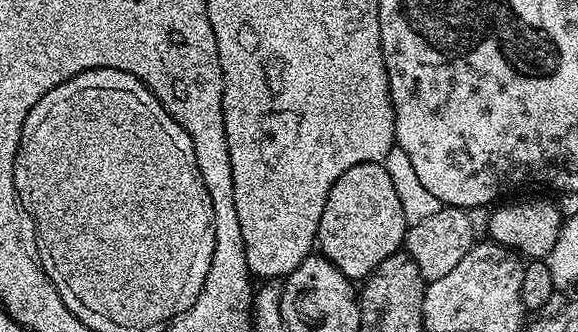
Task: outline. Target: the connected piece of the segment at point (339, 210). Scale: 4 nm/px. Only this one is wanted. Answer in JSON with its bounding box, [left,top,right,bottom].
[317,163,408,280]

